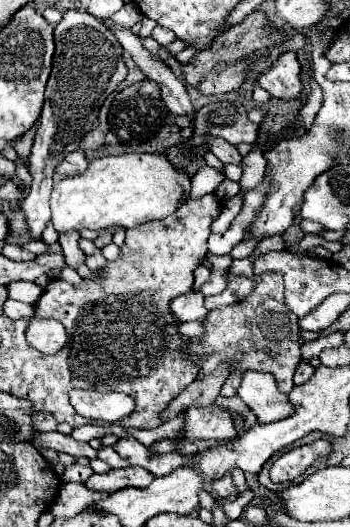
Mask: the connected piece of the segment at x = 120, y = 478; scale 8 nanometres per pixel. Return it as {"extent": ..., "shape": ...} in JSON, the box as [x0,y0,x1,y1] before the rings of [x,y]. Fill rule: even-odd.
{"extent":[85,467,155,491],"shape":[[[127,467],[127,469],[115,469],[115,471],[109,471],[105,475],[99,475],[99,473],[93,473],[85,485],[89,489],[95,489],[95,491],[119,491],[123,487],[139,487],[139,489],[145,489],[153,483],[155,475],[143,467]]]}

